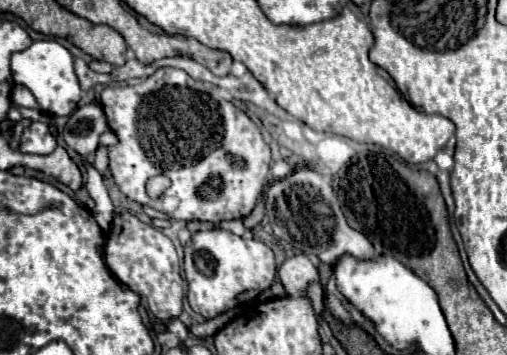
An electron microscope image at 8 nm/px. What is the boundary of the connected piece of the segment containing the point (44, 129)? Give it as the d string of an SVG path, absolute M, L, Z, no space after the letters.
M32 122L30 126L24 128L20 152L50 154L50 152L54 152L54 148L56 148L56 140L50 134L48 124L44 124L44 122Z

